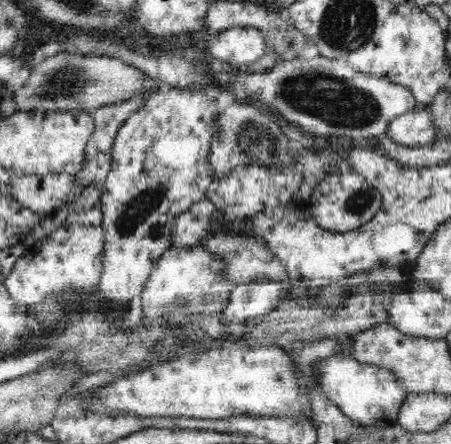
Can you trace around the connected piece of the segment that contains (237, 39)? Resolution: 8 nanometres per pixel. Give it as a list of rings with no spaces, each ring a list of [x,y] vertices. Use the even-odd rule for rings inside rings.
[[[232,27],[215,34],[207,43],[209,58],[221,59],[239,69],[266,54],[264,34],[256,27]]]

